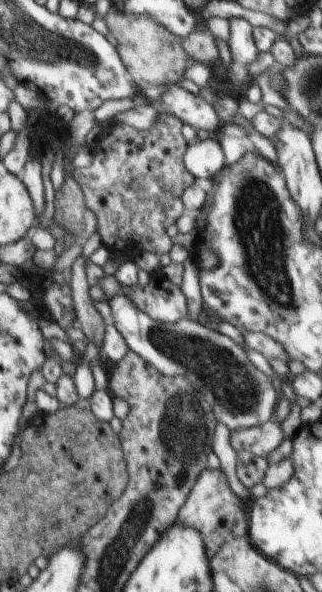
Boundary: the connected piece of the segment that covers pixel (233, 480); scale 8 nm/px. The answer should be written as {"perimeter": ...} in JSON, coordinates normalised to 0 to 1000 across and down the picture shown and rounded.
{"perimeter":[[[674,713],[665,728],[665,740],[658,742],[658,762],[683,775],[683,796],[696,802],[696,809],[708,813],[714,826],[733,833],[745,843],[773,843],[780,829],[770,828],[736,806],[733,797],[733,769],[736,762],[724,758],[714,750],[717,730],[702,718]]]}

